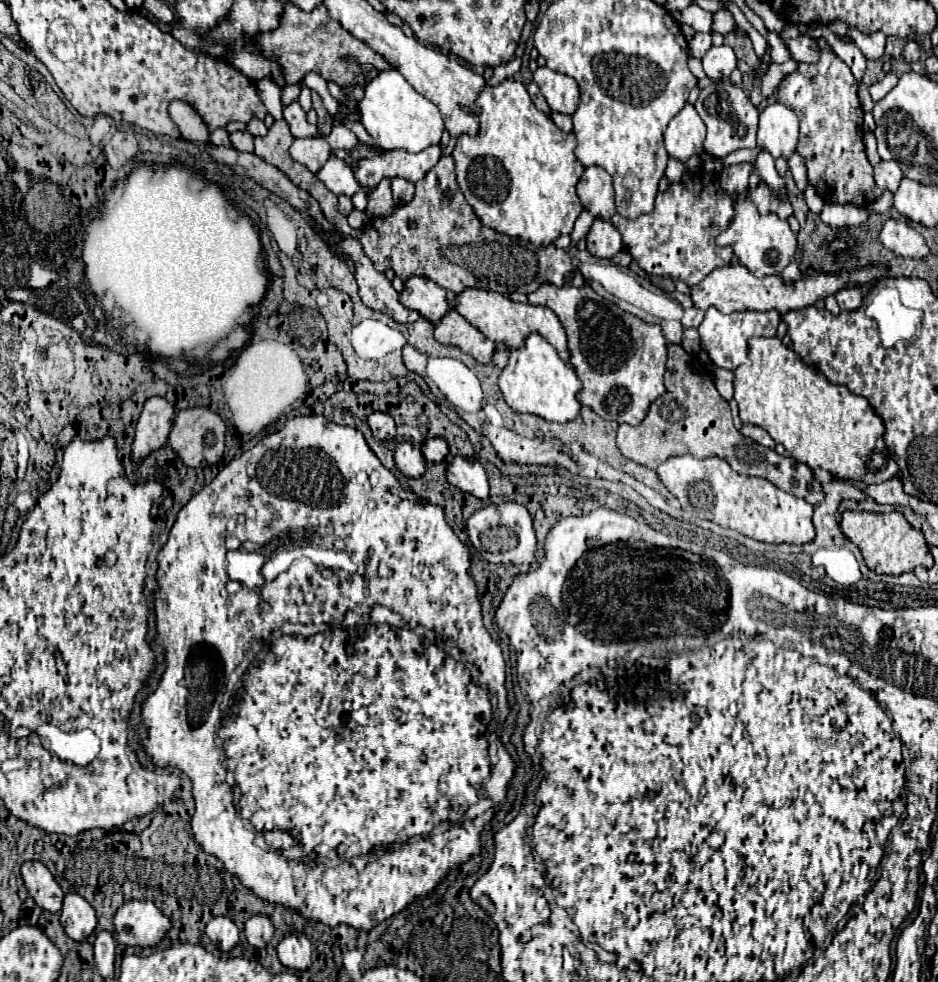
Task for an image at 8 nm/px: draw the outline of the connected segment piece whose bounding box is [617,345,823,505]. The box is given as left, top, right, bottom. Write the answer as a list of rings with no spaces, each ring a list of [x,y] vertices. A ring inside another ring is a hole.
[[[669,345],[665,387],[667,393],[651,403],[647,417],[637,427],[631,427],[627,423],[619,425],[617,445],[627,459],[649,469],[657,469],[669,457],[687,453],[697,459],[721,457],[741,475],[763,477],[779,489],[801,497],[811,505],[821,503],[821,483],[813,477],[813,471],[805,463],[799,463],[785,455],[777,455],[773,449],[767,447],[761,449],[759,443],[743,437],[735,429],[731,419],[731,407],[715,389],[713,377],[705,371],[699,371],[693,357],[681,345]]]

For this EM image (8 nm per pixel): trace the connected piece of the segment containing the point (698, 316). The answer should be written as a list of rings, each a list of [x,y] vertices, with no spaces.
[[[691,307],[691,309],[685,309],[685,315],[681,319],[683,323],[683,329],[689,329],[689,327],[699,327],[701,321],[703,321],[703,311],[697,309],[697,307]]]

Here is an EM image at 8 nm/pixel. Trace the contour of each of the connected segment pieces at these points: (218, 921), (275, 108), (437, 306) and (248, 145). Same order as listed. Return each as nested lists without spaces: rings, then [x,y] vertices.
[[[213,917],[213,919],[207,923],[205,933],[207,933],[207,937],[209,937],[223,953],[229,953],[229,951],[239,943],[239,929],[237,929],[237,925],[235,925],[231,919],[225,919],[225,917]]]
[[[263,79],[257,83],[257,89],[259,89],[259,95],[261,95],[261,101],[265,103],[267,111],[275,117],[275,119],[281,119],[283,117],[283,105],[281,105],[281,89],[269,81],[269,79]]]
[[[411,277],[405,283],[405,289],[401,293],[401,303],[407,309],[419,311],[423,317],[427,317],[431,323],[441,321],[447,311],[447,291],[425,277]]]
[[[235,131],[229,133],[229,141],[237,151],[253,151],[253,135],[247,131]]]

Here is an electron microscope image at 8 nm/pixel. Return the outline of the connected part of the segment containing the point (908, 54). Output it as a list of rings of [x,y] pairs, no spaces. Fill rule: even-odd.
[[[907,41],[905,49],[903,49],[903,57],[905,57],[907,63],[913,63],[913,61],[917,61],[921,57],[921,49],[919,49],[917,41]]]

